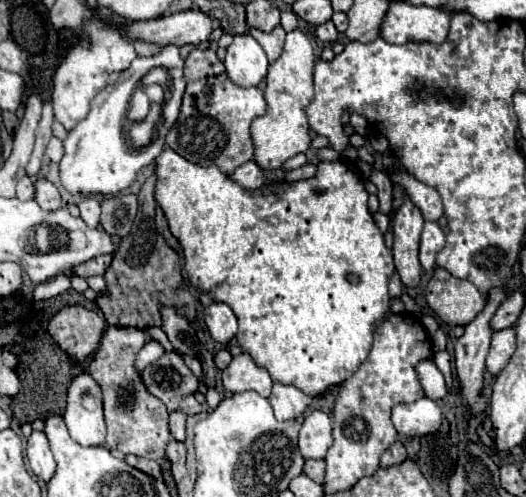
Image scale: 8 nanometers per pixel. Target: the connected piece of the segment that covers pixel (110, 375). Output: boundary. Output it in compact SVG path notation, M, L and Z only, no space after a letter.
M108 327L98 351L94 353L88 373L100 383L104 395L104 417L108 427L106 447L160 461L164 457L164 447L170 441L168 411L160 399L146 391L138 371L134 369L134 357L146 341L148 337L140 329Z

